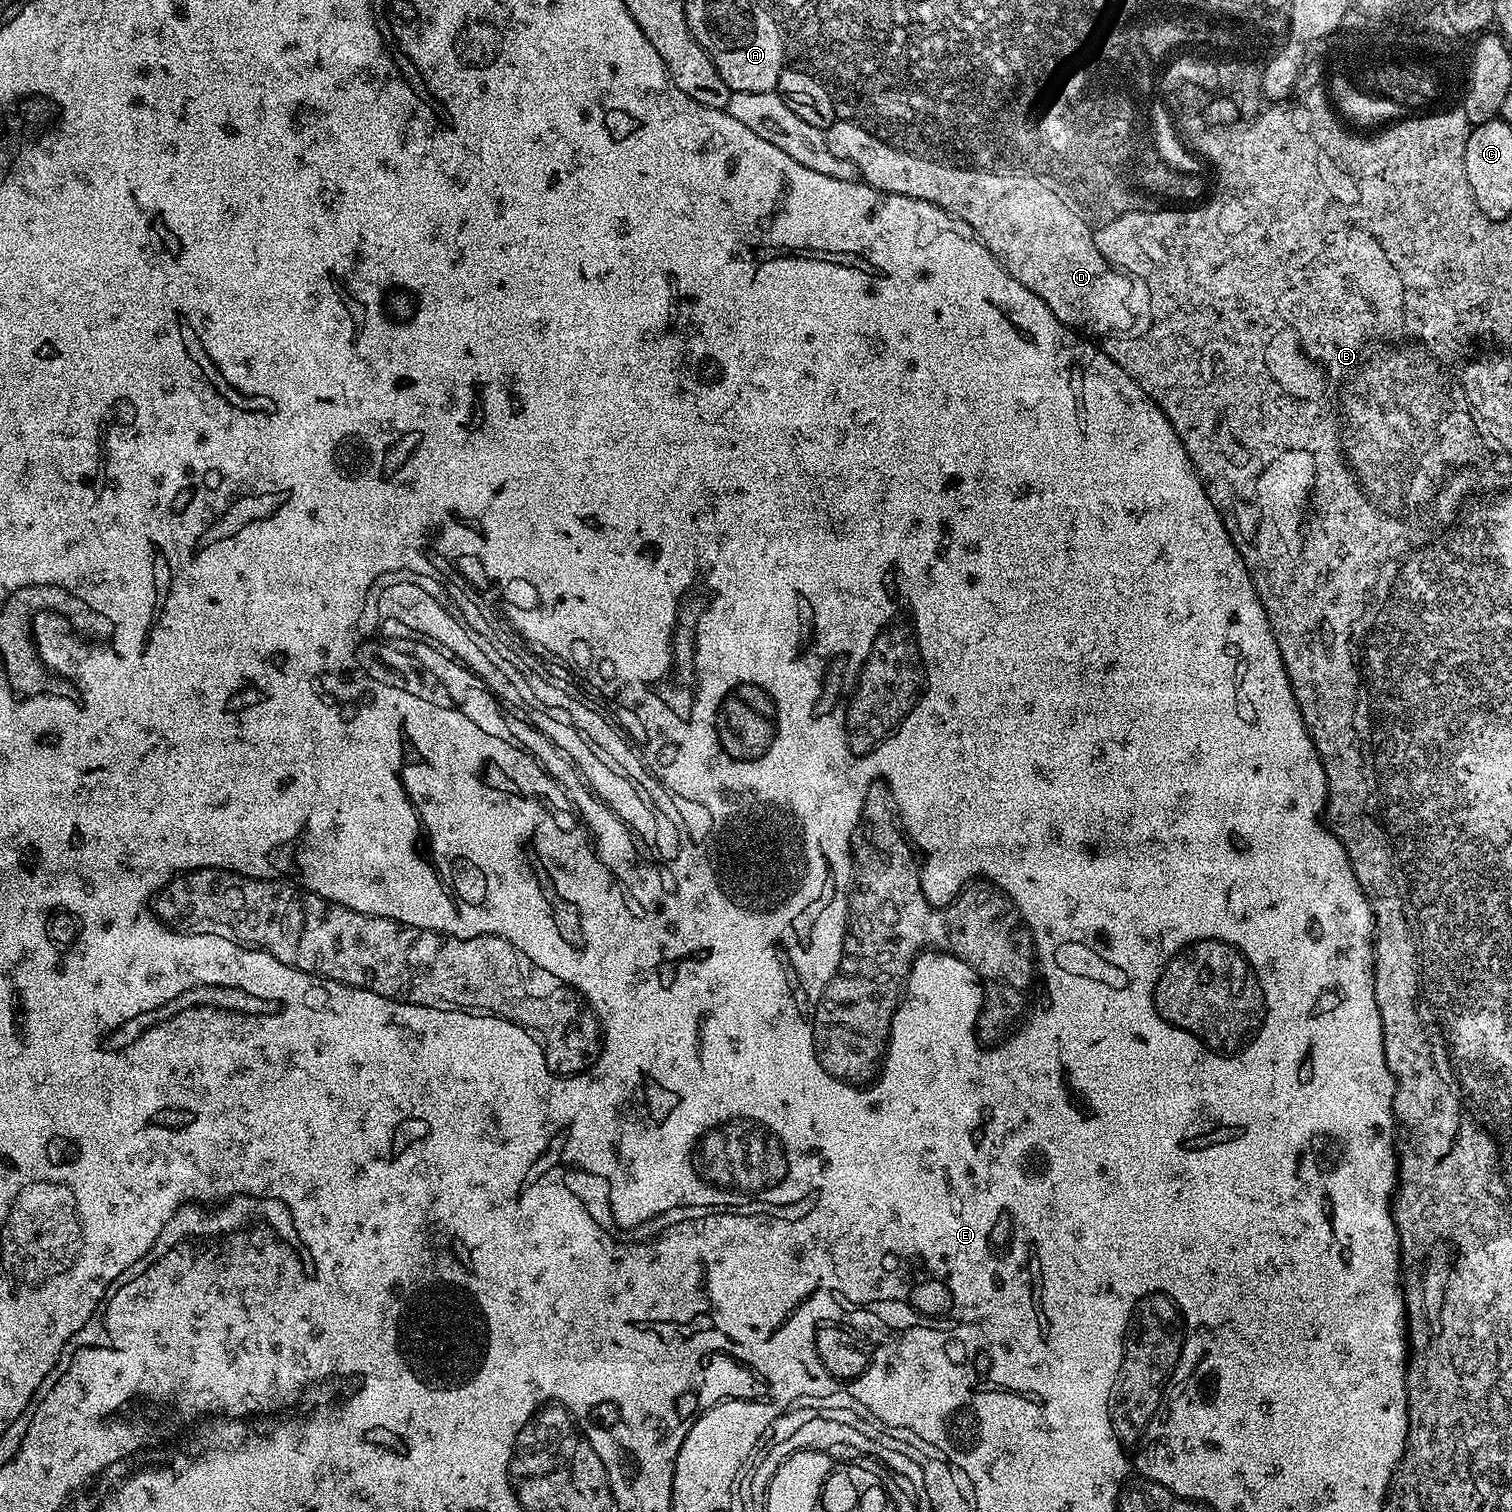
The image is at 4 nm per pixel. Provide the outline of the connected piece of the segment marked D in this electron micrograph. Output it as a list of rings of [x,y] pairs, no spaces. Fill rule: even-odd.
[[[832,124],[824,132],[824,137],[826,146],[830,146],[830,154],[846,158],[846,162],[854,162],[854,166],[858,166],[863,183],[877,188],[879,192],[930,202],[962,223],[969,224],[977,240],[984,243],[998,263],[1014,279],[1022,282],[1026,290],[1038,294],[1054,318],[1061,320],[1066,327],[1085,337],[1097,338],[1131,326],[1133,277],[1112,267],[1106,258],[1102,258],[1084,219],[1072,212],[1064,198],[1054,190],[1047,186],[1040,188],[1036,180],[1016,180],[1016,176],[984,176],[982,169],[979,172],[952,172],[952,168],[940,168],[940,164],[924,164],[924,160],[912,160],[912,156],[900,156],[900,152],[892,152],[892,148],[884,148],[884,144],[876,144],[872,136],[864,136],[864,132],[860,132],[860,128],[852,128],[852,124]]]

